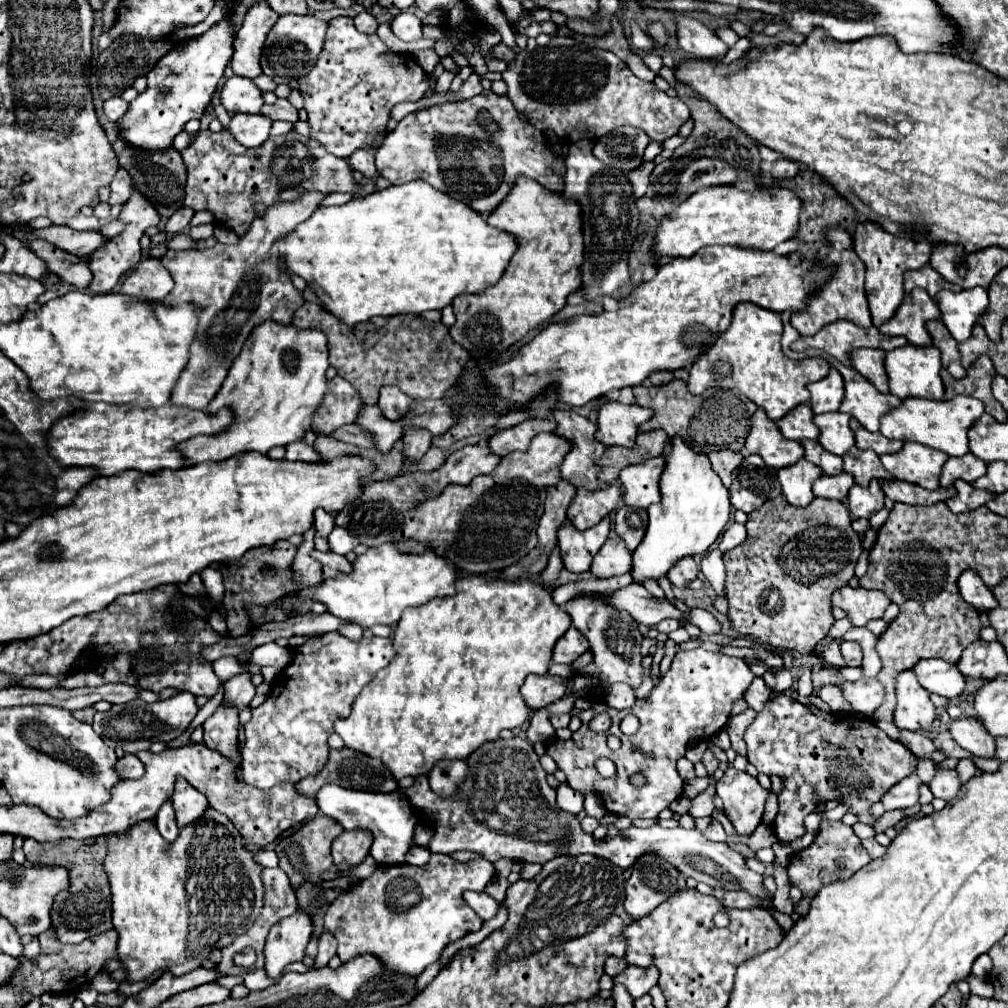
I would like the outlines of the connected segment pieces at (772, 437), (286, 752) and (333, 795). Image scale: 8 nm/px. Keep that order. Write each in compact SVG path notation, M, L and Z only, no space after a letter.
M761 408L753 414L745 450L749 454L759 454L765 464L775 470L793 466L799 458L803 458L803 446L795 440L785 440L777 424L769 420Z
M339 632L297 646L293 662L273 682L269 698L251 710L253 716L245 724L245 742L241 746L243 782L259 790L271 790L277 784L295 784L319 774L329 756L327 738L333 734L335 720L351 714L363 686L395 656L391 638L373 636L355 642Z
M327 784L317 794L317 806L325 816L333 818L343 830L369 832L373 836L371 856L375 858L379 866L403 864L407 850L415 844L413 836L417 826L417 814L415 814L415 808L405 798L405 794L399 790L389 794L373 794L373 792L359 792L359 790Z

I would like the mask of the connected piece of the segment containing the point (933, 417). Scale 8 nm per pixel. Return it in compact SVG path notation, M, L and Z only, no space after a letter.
M955 396L953 400L943 400L943 402L907 398L901 402L899 408L893 408L889 414L881 418L881 434L891 440L917 442L941 450L949 456L965 456L969 452L967 432L983 412L985 412L983 402L971 396Z

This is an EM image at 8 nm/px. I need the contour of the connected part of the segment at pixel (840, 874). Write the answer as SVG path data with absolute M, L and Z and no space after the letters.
M821 822L821 832L819 832L817 840L809 848L797 852L787 866L789 882L803 892L803 898L795 904L795 912L799 916L805 916L809 912L811 900L817 896L817 892L823 884L851 878L869 860L871 858L869 858L869 854L865 854L861 840L853 834L853 830L849 826L845 826L841 822Z

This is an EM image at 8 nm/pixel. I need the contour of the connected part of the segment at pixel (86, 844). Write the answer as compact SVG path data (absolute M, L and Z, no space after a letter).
M107 836L87 838L87 840L59 840L39 844L33 838L25 838L23 852L29 862L53 862L65 866L69 870L69 890L63 890L53 900L51 924L57 934L57 940L63 944L81 942L89 936L111 930L111 890L107 882L107 874L103 870L103 860L107 856Z

